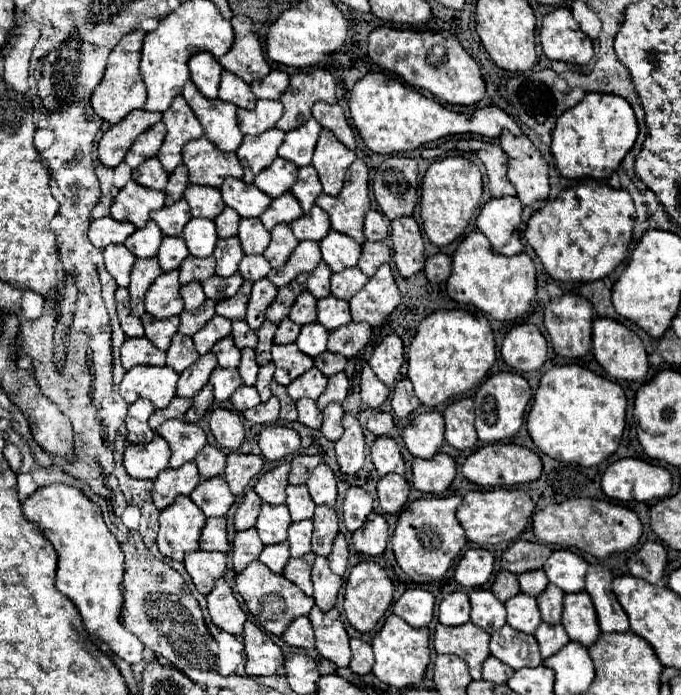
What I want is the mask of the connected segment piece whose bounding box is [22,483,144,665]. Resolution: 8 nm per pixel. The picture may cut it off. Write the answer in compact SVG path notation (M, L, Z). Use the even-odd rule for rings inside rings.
M54 483L48 487L38 489L32 497L28 497L22 505L24 517L28 521L32 521L36 527L40 527L40 531L44 533L44 537L54 545L56 553L58 553L58 571L56 571L56 589L66 595L76 609L82 615L84 621L84 629L88 631L88 635L100 639L102 643L106 643L114 655L118 655L120 659L124 659L126 663L134 665L140 663L144 659L144 645L138 641L138 637L134 633L130 633L128 629L124 629L120 613L122 613L122 573L124 573L124 553L116 541L116 537L110 533L110 529L106 527L106 523L102 521L102 513L100 507L96 503L92 503L80 489L64 485L64 483Z

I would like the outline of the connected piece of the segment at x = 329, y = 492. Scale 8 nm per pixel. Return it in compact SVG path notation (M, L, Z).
M320 463L310 473L310 479L306 481L306 485L308 485L312 501L316 505L334 507L334 503L336 503L336 479L334 479L332 469L326 463Z

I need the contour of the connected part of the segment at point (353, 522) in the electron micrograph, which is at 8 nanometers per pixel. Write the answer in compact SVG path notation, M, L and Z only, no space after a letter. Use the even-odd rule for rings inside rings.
M350 487L344 497L344 525L348 531L356 531L364 525L366 517L372 511L372 497L362 487Z

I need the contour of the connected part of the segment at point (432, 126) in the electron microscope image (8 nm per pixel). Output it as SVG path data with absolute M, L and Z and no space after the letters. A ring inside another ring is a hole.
M368 73L354 85L350 93L350 115L366 147L382 155L414 151L420 145L458 133L478 133L496 139L504 129L508 129L514 135L522 135L520 125L500 107L482 107L480 115L468 117L464 113L456 113L442 107L438 101L420 95L418 91L406 87L398 79L392 79L384 73Z

